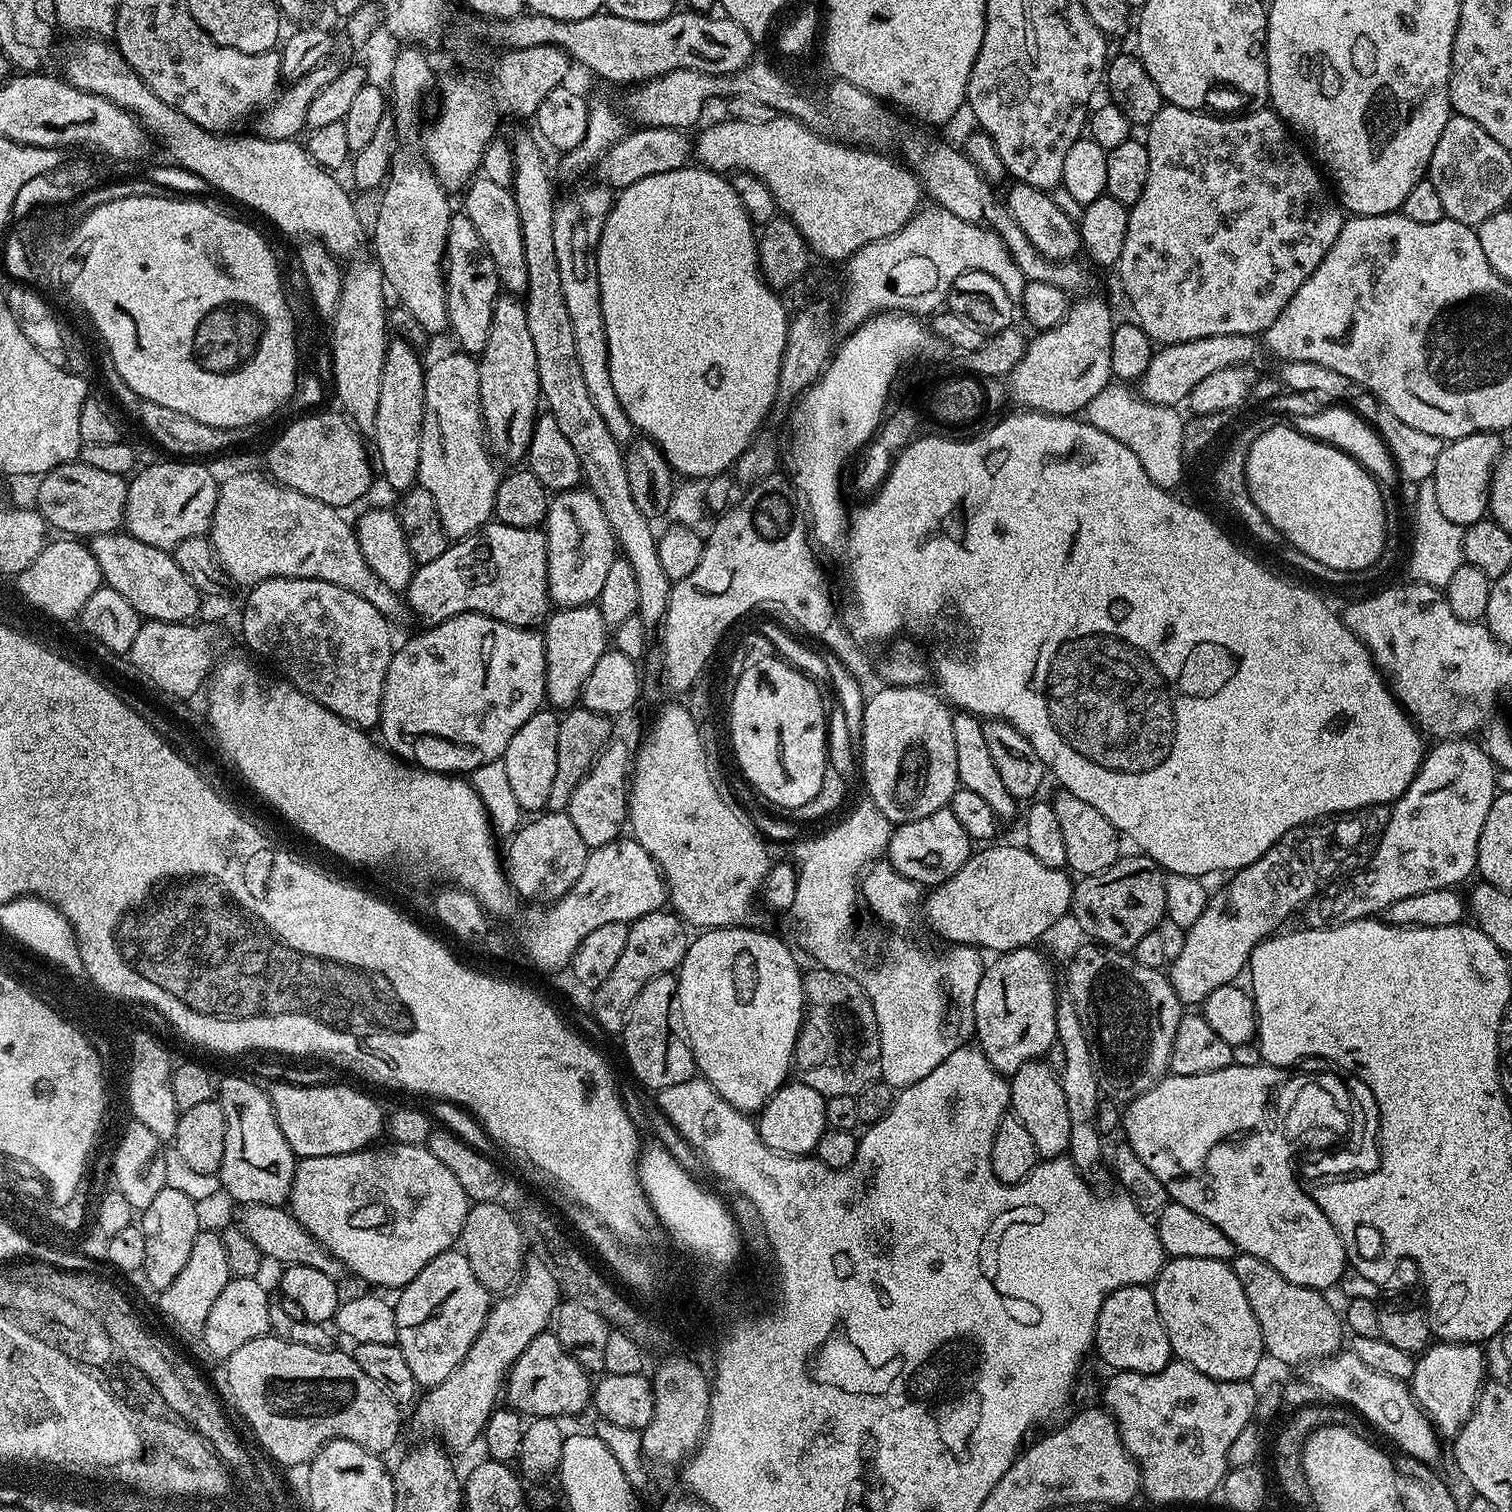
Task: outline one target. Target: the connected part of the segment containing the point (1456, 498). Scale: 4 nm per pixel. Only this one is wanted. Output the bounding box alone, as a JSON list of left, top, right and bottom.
[1432,432,1502,526]

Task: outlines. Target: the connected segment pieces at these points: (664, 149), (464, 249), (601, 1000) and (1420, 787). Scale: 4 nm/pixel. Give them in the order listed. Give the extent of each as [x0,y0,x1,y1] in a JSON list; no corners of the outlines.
[[598,127,694,190],[446,214,502,354],[590,910,690,1033],[1302,739,1498,928]]

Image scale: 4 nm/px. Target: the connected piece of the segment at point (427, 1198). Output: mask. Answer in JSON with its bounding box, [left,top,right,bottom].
[290,1142,470,1290]

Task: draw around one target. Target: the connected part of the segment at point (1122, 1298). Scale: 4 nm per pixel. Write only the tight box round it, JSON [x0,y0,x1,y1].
[1094,1284,1172,1374]

